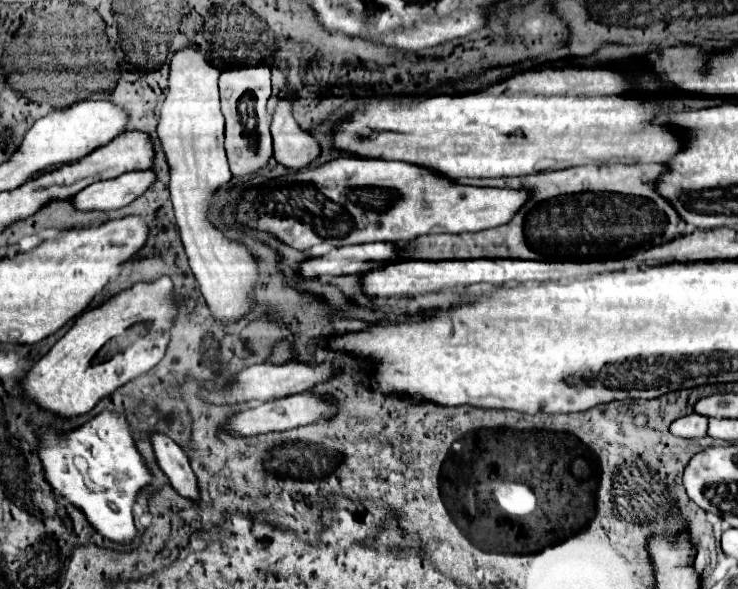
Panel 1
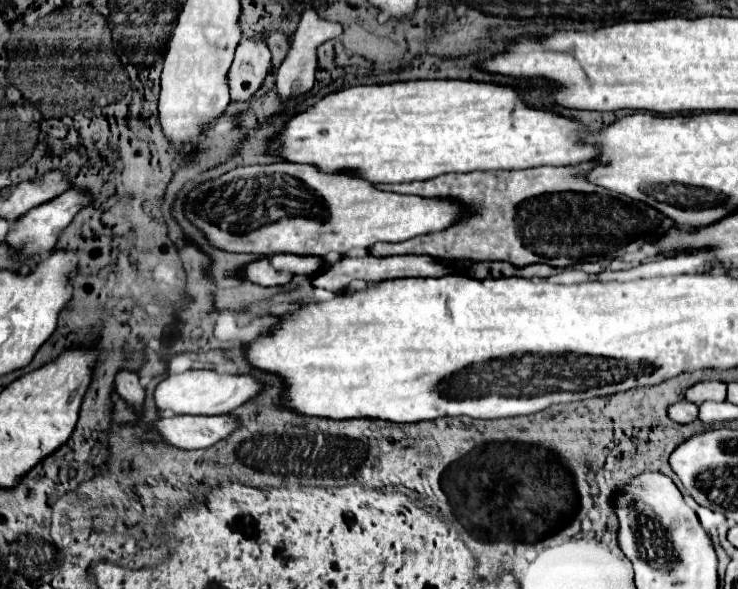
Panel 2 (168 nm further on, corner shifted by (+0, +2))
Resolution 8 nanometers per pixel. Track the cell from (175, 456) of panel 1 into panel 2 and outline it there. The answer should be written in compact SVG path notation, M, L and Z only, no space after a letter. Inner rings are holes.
M117 371L117 375L115 375L115 391L117 391L123 399L127 399L127 401L135 407L135 411L141 409L141 403L143 403L143 399L145 399L145 391L143 391L143 387L139 385L137 373Z

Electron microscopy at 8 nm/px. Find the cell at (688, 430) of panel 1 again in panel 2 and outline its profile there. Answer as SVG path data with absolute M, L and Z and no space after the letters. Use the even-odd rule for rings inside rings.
M679 401L679 403L673 403L671 407L667 407L667 415L677 423L689 423L689 421L697 419L697 405L689 403L689 401Z

